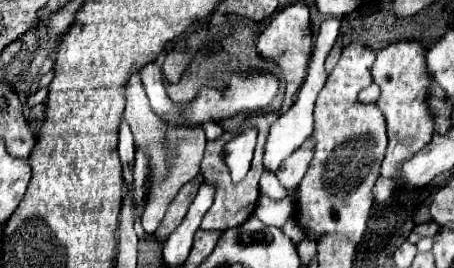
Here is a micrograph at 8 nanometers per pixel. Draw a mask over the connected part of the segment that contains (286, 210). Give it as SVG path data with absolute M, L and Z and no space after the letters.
M262 194L262 196L258 198L258 206L256 206L254 214L256 214L264 224L282 226L282 224L286 222L288 214L292 214L293 210L293 205L288 196L280 201L275 201Z

